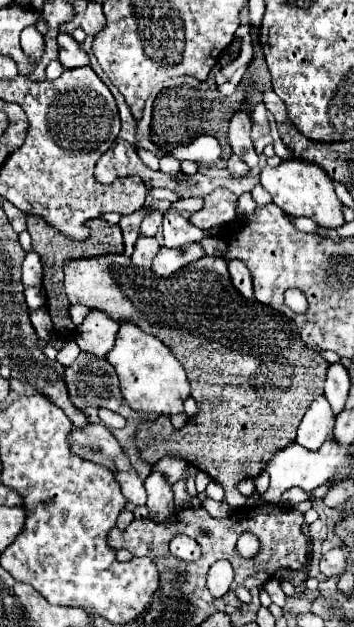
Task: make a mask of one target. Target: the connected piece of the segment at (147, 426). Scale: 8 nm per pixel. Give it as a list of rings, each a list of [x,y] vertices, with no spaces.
[[[100,255],[68,261],[64,265],[64,275],[66,295],[72,305],[78,303],[104,311],[116,323],[138,325],[144,333],[164,341],[164,345],[188,373],[192,397],[200,411],[190,417],[180,431],[174,429],[166,417],[144,421],[138,429],[138,449],[142,459],[154,465],[164,455],[180,457],[220,483],[224,487],[224,501],[228,505],[234,509],[246,507],[250,499],[240,495],[238,483],[260,475],[272,455],[296,439],[296,429],[306,409],[322,391],[328,369],[326,359],[312,353],[310,347],[302,343],[292,319],[258,301],[244,299],[232,285],[226,261],[220,257],[206,257],[182,267],[170,277],[158,277],[152,271],[138,269],[126,255]]]

